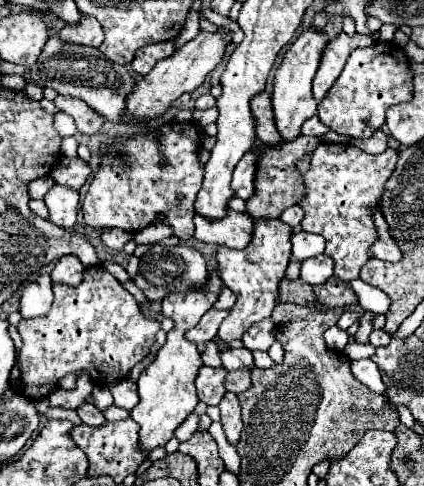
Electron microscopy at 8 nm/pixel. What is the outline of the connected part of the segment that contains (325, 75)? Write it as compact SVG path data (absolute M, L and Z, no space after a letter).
M341 31L335 39L331 39L327 43L327 47L323 49L319 69L317 69L315 77L313 77L313 97L317 101L321 101L325 97L325 93L335 83L335 79L341 75L343 65L345 65L347 57L349 57L349 53L353 49L357 49L357 47L371 47L373 43L375 43L375 39L371 35L355 33L351 37L345 31Z

